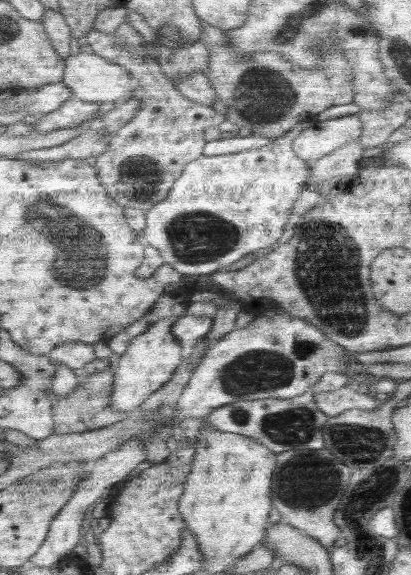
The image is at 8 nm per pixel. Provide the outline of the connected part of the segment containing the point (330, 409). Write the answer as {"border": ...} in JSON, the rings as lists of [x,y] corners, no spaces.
{"border":[[[356,385],[341,387],[331,392],[317,394],[316,406],[328,417],[337,417],[350,409],[375,409],[382,403],[372,395],[360,395]]]}

